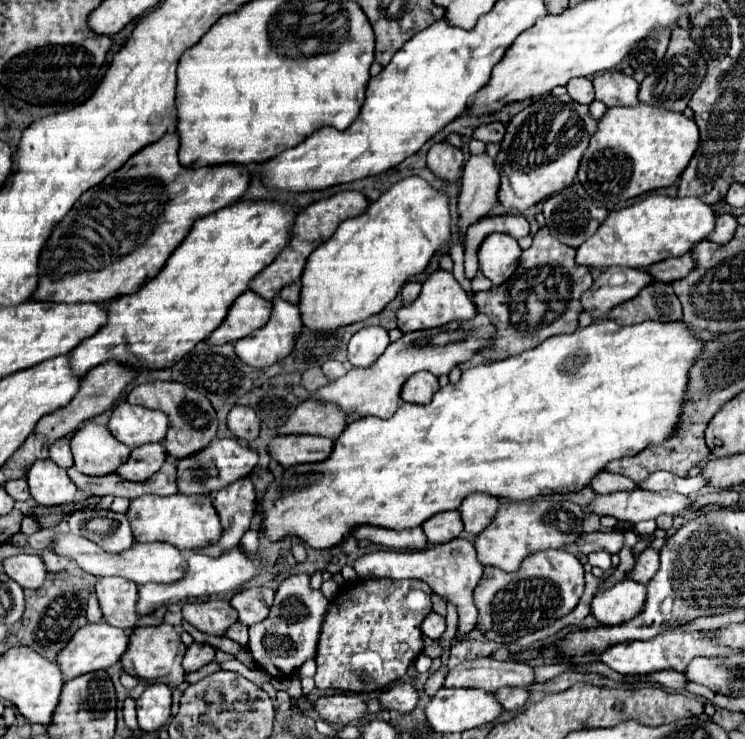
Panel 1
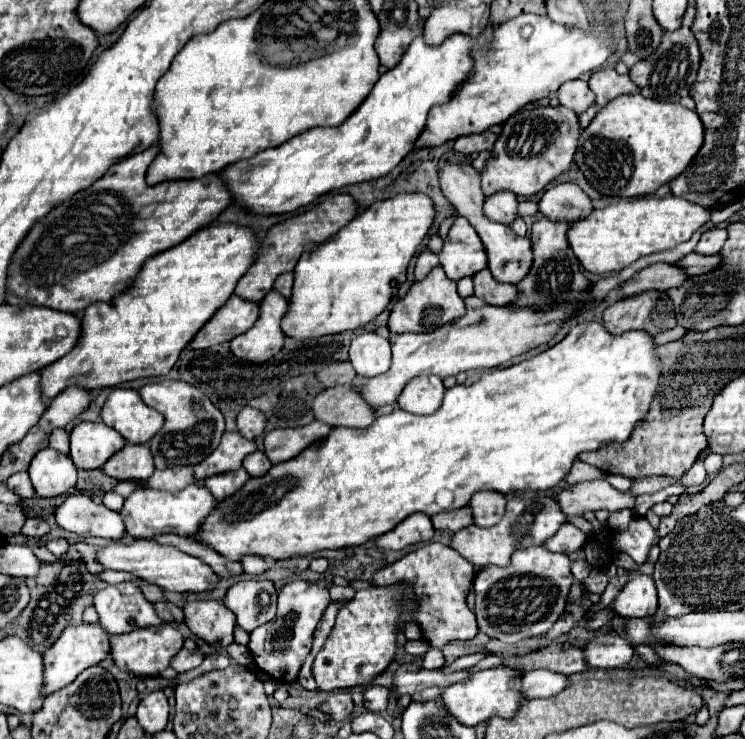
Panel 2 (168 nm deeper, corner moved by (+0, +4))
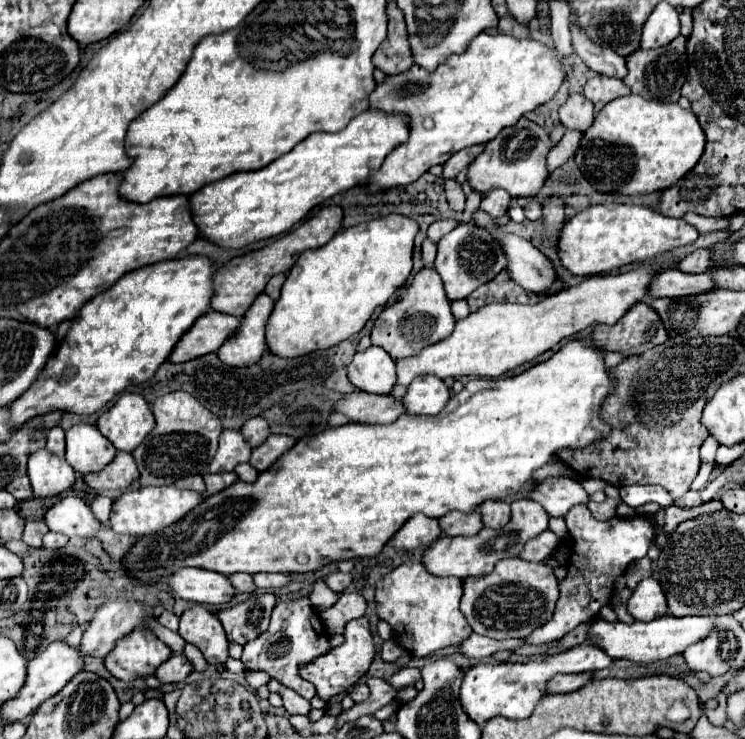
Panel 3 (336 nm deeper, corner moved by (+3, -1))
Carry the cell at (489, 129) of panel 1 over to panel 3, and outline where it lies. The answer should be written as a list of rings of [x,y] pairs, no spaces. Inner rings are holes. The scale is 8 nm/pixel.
[[[472,145],[472,147],[466,147],[458,153],[454,153],[446,163],[444,163],[444,173],[442,177],[448,179],[448,177],[456,177],[462,169],[466,169],[476,155],[480,155],[484,151],[484,145]]]

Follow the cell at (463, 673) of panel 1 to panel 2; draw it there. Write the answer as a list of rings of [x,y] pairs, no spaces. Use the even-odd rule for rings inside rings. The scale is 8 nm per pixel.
[[[401,664],[395,672],[393,688],[395,688],[395,694],[399,694],[399,696],[415,694],[415,692],[425,690],[429,686],[445,688],[445,686],[463,682],[467,674],[469,672],[465,672],[465,670],[455,672],[455,674],[443,674],[443,670],[425,670],[415,664]]]

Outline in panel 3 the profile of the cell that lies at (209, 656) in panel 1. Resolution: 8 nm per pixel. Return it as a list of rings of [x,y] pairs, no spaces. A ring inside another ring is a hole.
[[[182,653],[172,655],[164,665],[160,665],[160,669],[156,669],[156,677],[162,683],[180,683],[190,673],[192,673],[192,663]]]

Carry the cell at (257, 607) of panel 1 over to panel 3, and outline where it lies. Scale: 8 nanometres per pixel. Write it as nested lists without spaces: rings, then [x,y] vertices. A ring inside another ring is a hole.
[[[252,593],[246,601],[240,601],[228,609],[220,609],[216,615],[224,625],[228,639],[246,645],[246,641],[256,639],[268,629],[274,603],[276,597],[272,593]]]

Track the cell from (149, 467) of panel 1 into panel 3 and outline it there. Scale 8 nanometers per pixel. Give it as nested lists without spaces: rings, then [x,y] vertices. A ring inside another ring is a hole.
[[[116,453],[114,461],[98,473],[84,475],[92,489],[128,489],[140,477],[138,465],[130,453]]]

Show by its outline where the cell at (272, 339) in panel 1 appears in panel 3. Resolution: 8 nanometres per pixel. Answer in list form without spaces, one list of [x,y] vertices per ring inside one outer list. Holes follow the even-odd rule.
[[[260,293],[260,297],[250,305],[248,313],[244,315],[242,327],[236,335],[232,335],[224,345],[218,349],[220,361],[224,361],[230,367],[248,367],[256,365],[264,351],[268,351],[266,345],[266,323],[274,311],[274,301]]]

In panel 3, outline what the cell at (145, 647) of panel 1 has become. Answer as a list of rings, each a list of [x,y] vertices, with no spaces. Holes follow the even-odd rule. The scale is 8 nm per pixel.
[[[134,629],[128,637],[116,641],[114,649],[104,657],[104,665],[114,677],[132,681],[136,677],[154,675],[154,671],[168,661],[170,655],[172,649],[150,629]]]

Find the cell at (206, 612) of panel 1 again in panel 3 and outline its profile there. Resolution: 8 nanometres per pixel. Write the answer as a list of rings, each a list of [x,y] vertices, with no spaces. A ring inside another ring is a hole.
[[[194,605],[182,613],[180,635],[184,641],[196,645],[212,665],[220,665],[228,659],[228,639],[222,623],[202,605]]]

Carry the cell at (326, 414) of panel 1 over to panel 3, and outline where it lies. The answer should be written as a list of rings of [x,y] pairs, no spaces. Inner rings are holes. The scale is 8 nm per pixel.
[[[354,391],[350,395],[344,395],[336,405],[336,413],[344,413],[354,423],[366,423],[366,425],[380,425],[380,423],[392,423],[402,413],[402,401],[394,401],[390,395],[372,395],[366,391]]]

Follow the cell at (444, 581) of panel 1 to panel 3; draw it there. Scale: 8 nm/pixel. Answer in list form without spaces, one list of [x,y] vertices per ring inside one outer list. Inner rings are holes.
[[[406,561],[392,569],[376,585],[378,617],[392,625],[394,641],[416,657],[426,657],[434,651],[460,645],[472,635],[466,617],[460,611],[462,579],[432,577],[422,561]]]

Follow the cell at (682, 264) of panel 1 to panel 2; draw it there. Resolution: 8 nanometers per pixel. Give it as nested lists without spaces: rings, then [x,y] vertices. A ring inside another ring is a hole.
[[[691,252],[689,256],[685,256],[683,260],[677,262],[679,268],[683,268],[689,276],[699,276],[699,274],[707,274],[711,270],[715,270],[721,264],[721,254],[713,254],[713,256],[699,256],[695,252]]]

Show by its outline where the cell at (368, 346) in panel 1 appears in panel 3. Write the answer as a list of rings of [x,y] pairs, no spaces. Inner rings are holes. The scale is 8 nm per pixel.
[[[376,345],[356,351],[348,365],[348,379],[360,391],[388,395],[396,383],[394,359]]]

